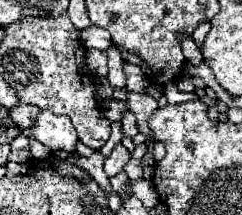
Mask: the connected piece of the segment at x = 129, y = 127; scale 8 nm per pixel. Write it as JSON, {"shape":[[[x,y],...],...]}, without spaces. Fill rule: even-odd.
{"shape":[[[127,111],[122,118],[122,129],[123,132],[132,137],[138,133],[138,129],[136,127],[136,117],[131,111]]]}

